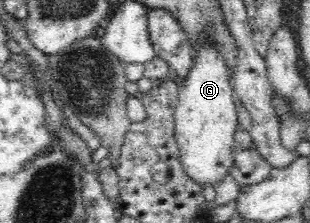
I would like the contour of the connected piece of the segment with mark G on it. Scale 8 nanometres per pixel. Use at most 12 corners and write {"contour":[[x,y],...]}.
{"contour":[[199,45],[179,85],[174,137],[201,188],[238,150],[221,51]]}

